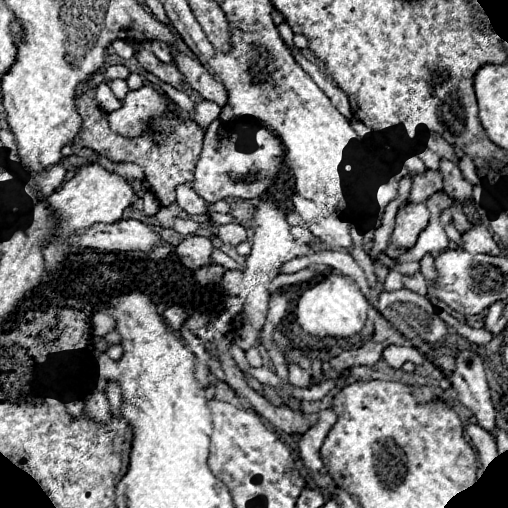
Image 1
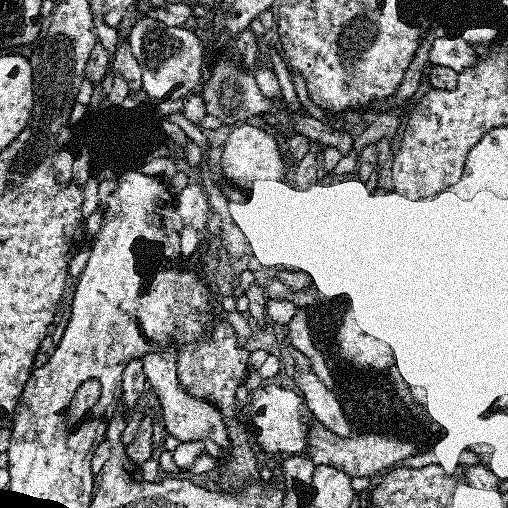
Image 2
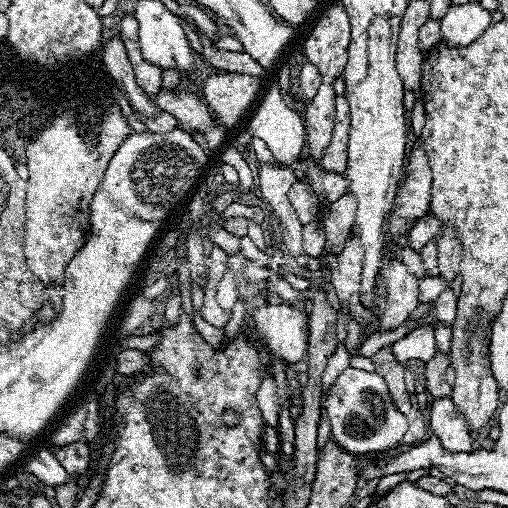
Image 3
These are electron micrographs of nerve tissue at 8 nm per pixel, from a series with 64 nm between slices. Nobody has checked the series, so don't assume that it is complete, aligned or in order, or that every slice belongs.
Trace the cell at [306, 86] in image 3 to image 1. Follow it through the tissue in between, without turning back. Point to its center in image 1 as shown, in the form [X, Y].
[161, 50]

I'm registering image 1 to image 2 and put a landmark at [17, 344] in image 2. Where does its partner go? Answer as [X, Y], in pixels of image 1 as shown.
[301, 5]

